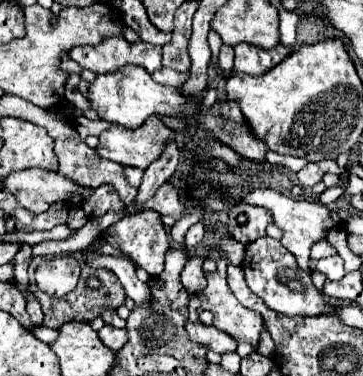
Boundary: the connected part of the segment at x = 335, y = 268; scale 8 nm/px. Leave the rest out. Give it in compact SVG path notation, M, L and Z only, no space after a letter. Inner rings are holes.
M331 256L331 258L323 258L317 262L317 270L323 272L329 280L341 280L345 276L345 268L343 268L343 260L339 256Z

